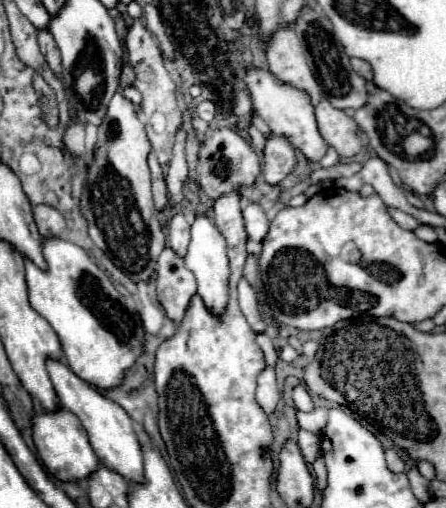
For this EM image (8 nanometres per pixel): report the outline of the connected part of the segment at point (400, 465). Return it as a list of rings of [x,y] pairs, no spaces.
[[[394,449],[386,451],[386,463],[388,463],[388,469],[394,471],[394,473],[402,473],[404,471],[404,461],[396,455]]]

